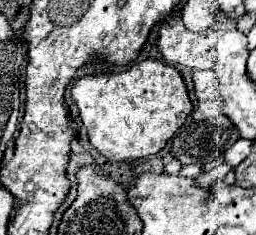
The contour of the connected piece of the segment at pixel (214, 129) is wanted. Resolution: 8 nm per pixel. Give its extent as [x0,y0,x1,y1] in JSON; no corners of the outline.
[171,116,237,164]

